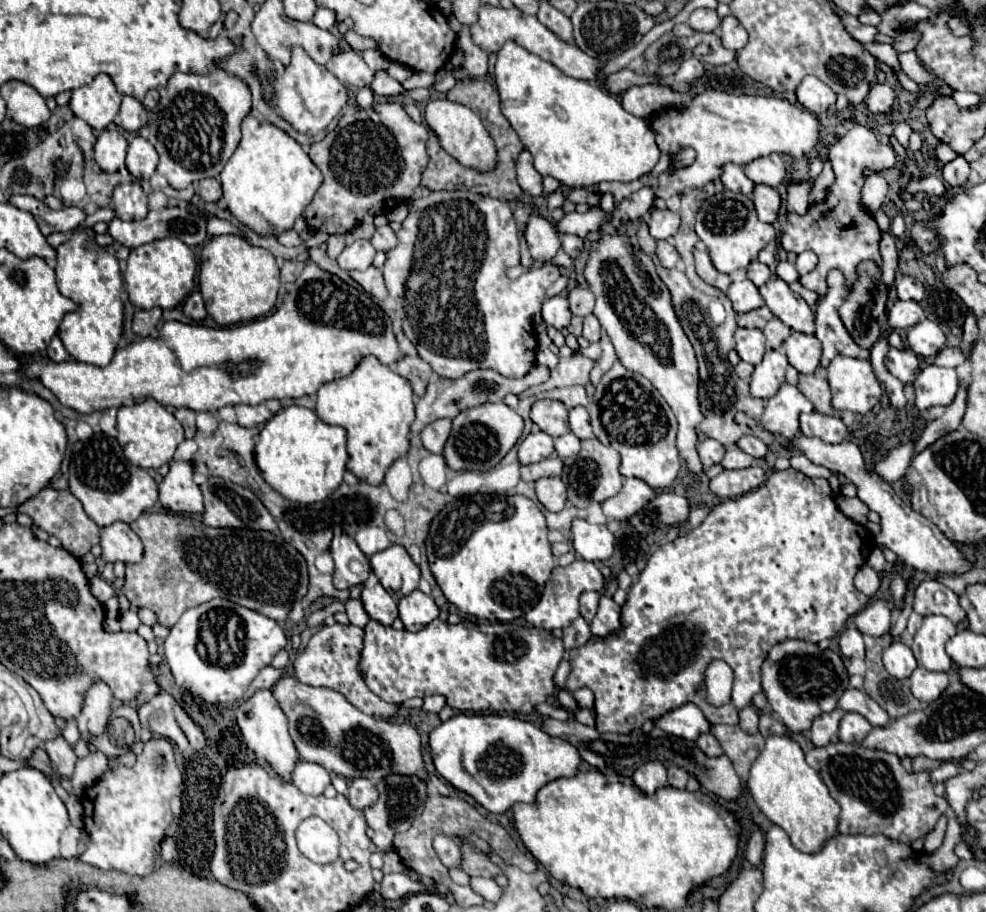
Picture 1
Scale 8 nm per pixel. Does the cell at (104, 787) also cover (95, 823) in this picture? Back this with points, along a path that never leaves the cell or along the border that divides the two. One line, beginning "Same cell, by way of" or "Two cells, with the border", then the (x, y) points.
Same cell, by way of (103, 806)

